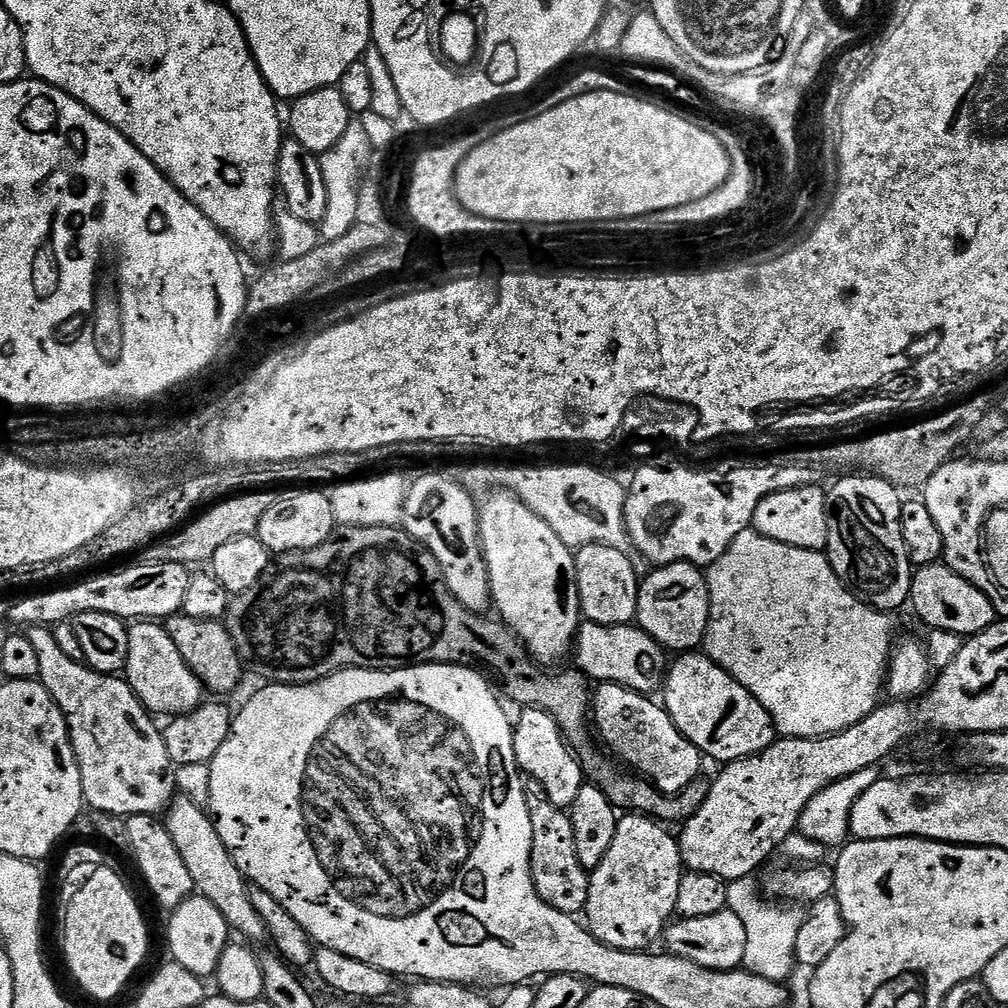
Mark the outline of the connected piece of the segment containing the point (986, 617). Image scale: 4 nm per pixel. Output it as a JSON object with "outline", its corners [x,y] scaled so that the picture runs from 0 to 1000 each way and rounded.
{"outline":[[[936,558],[918,560],[908,564],[905,572],[903,603],[906,603],[919,618],[933,627],[945,627],[951,633],[968,631],[988,618],[988,602],[958,573]]]}

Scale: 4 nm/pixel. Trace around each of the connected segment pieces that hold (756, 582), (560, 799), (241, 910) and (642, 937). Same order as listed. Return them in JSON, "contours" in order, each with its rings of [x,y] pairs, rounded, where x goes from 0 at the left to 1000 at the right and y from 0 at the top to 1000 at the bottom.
{"contours":[[[[745,523],[736,530],[732,530],[728,538],[724,538],[716,554],[712,554],[712,558],[701,561],[700,574],[704,609],[702,610],[702,627],[698,631],[696,640],[697,646],[713,663],[720,665],[720,669],[727,671],[736,681],[740,681],[740,685],[744,685],[744,688],[748,688],[748,692],[752,692],[756,700],[760,700],[771,727],[805,734],[812,732],[814,728],[826,730],[828,726],[834,726],[855,716],[855,712],[859,712],[859,708],[863,708],[874,697],[873,687],[875,690],[879,683],[881,656],[885,653],[887,636],[890,634],[889,619],[884,615],[886,612],[882,608],[857,598],[854,592],[840,582],[837,576],[831,573],[831,569],[826,565],[825,560],[816,547],[809,548],[803,544],[780,542],[776,538],[768,538],[752,530],[750,525]]],[[[520,702],[517,707],[516,711],[511,711],[508,723],[512,759],[520,770],[534,772],[534,776],[538,776],[538,784],[542,784],[544,794],[550,796],[550,800],[566,803],[569,792],[573,792],[573,784],[581,776],[575,755],[563,741],[554,716],[546,707],[536,702]]],[[[176,789],[166,803],[165,816],[169,831],[173,831],[173,839],[177,839],[177,847],[181,847],[181,851],[185,855],[185,863],[188,863],[188,871],[192,871],[193,884],[201,892],[207,893],[210,896],[210,900],[216,903],[216,907],[220,911],[224,911],[227,922],[233,928],[235,925],[236,928],[243,929],[244,932],[242,933],[246,935],[249,935],[248,933],[265,934],[267,930],[264,923],[264,915],[260,915],[256,903],[252,903],[252,899],[248,895],[248,887],[246,886],[247,876],[236,863],[236,859],[232,855],[232,851],[228,847],[224,835],[220,835],[220,831],[216,827],[214,817],[210,814],[209,809],[199,799],[188,796],[188,792]]],[[[619,808],[611,814],[609,835],[601,843],[601,851],[585,865],[585,887],[581,902],[581,920],[591,933],[596,933],[602,940],[612,940],[622,944],[637,944],[648,939],[651,932],[660,928],[665,914],[671,909],[673,879],[680,867],[675,853],[675,834],[667,829],[660,818],[638,808]]]]}

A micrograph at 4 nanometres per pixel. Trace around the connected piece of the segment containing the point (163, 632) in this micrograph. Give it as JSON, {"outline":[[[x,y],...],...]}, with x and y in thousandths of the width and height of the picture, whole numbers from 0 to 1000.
{"outline":[[[135,617],[128,622],[125,674],[143,701],[156,711],[183,710],[204,694],[202,680],[185,661],[181,649],[177,649],[166,622],[155,617]]]}

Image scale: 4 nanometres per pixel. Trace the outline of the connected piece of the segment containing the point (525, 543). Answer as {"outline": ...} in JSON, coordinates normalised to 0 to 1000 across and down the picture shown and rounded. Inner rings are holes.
{"outline":[[[492,486],[487,489],[488,492],[481,500],[475,501],[476,515],[476,538],[477,544],[480,547],[481,560],[484,563],[485,569],[485,585],[487,587],[487,598],[494,608],[495,614],[503,619],[509,627],[515,631],[524,648],[529,651],[537,660],[545,661],[551,655],[556,655],[560,650],[566,648],[569,643],[571,628],[575,626],[577,618],[577,608],[575,606],[575,586],[573,585],[573,573],[571,572],[571,553],[568,545],[563,544],[558,534],[554,534],[554,530],[550,530],[550,526],[546,526],[546,522],[542,522],[542,518],[538,518],[538,514],[534,514],[534,510],[530,510],[530,506],[523,504],[514,493],[508,491],[503,486]]]}

